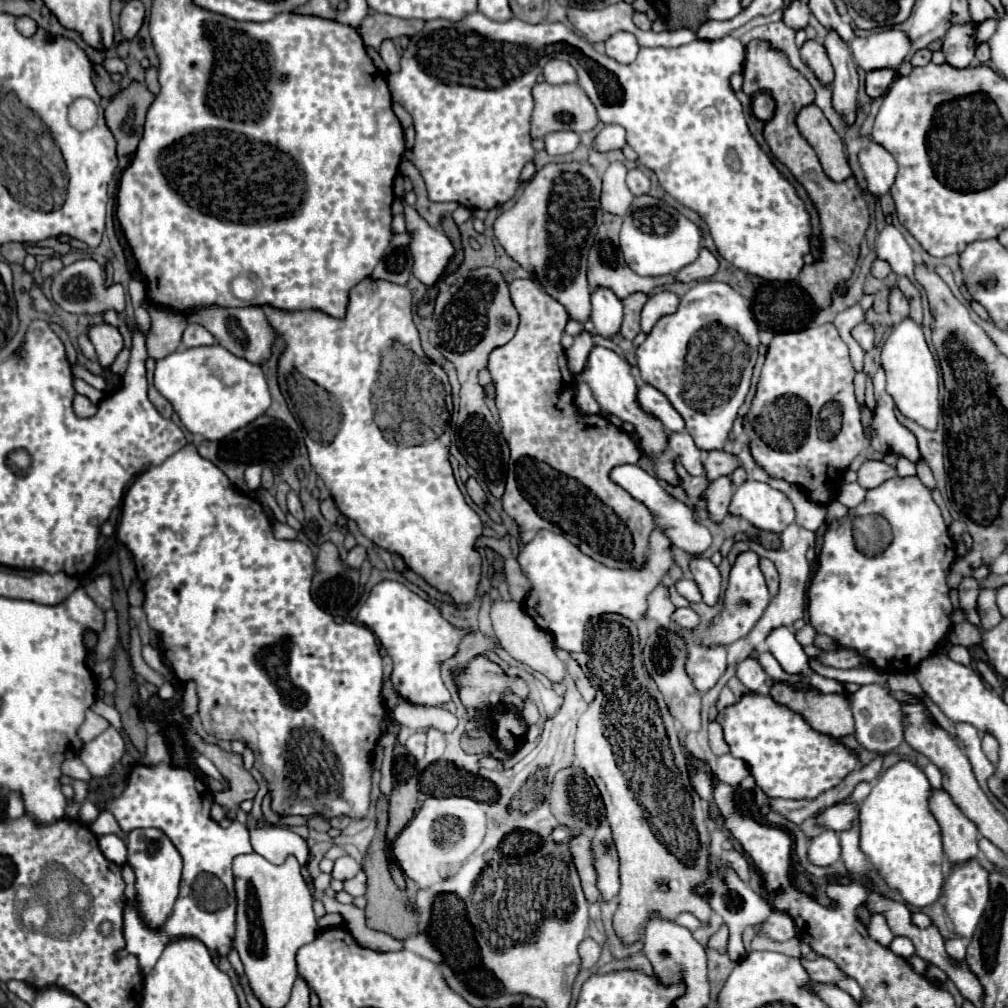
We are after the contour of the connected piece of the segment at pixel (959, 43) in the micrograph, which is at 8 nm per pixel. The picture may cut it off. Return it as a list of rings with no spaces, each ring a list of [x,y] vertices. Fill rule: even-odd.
[[[988,19],[982,23],[964,23],[964,25],[952,25],[944,39],[942,39],[942,53],[946,57],[946,63],[964,69],[974,63],[974,51],[976,45],[988,41],[996,31],[996,19]]]

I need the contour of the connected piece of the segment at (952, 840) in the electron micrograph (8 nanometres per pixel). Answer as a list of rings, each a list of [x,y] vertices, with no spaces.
[[[932,789],[930,811],[942,829],[942,843],[944,843],[944,853],[948,855],[948,861],[960,863],[978,855],[980,831],[954,805],[948,791]]]

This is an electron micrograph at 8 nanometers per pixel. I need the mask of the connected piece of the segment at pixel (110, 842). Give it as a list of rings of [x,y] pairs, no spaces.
[[[104,835],[98,839],[100,843],[100,849],[104,853],[106,859],[114,861],[116,865],[124,865],[126,863],[126,843],[116,837],[116,835]]]

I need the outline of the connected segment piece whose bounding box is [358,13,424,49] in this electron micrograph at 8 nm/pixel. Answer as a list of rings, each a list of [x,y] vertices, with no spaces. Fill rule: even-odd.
[[[374,13],[374,15],[368,15],[360,23],[358,33],[366,45],[378,49],[384,39],[398,39],[402,35],[412,37],[422,27],[424,27],[424,21],[420,21],[420,19],[400,19],[400,17],[392,17],[392,15]]]

